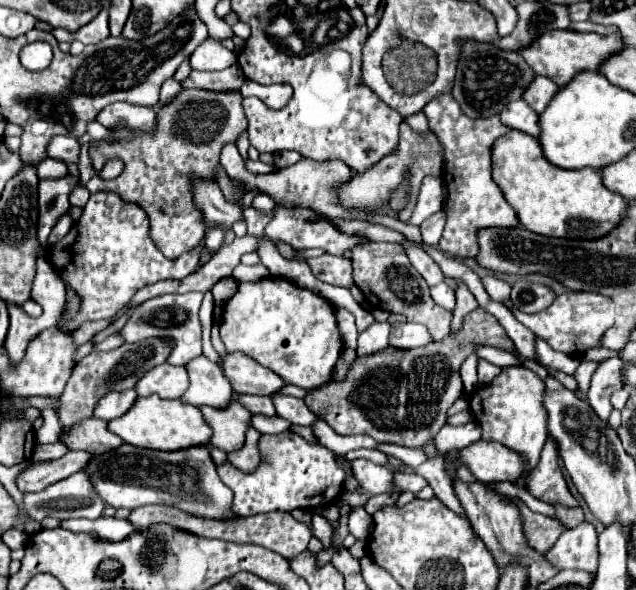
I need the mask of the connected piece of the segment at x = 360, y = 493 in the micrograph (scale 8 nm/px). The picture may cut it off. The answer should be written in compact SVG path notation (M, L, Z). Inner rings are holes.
M358 458L352 460L352 472L358 480L358 490L354 494L342 494L342 504L364 506L372 496L378 494L402 494L402 490L394 484L394 474L384 466Z

